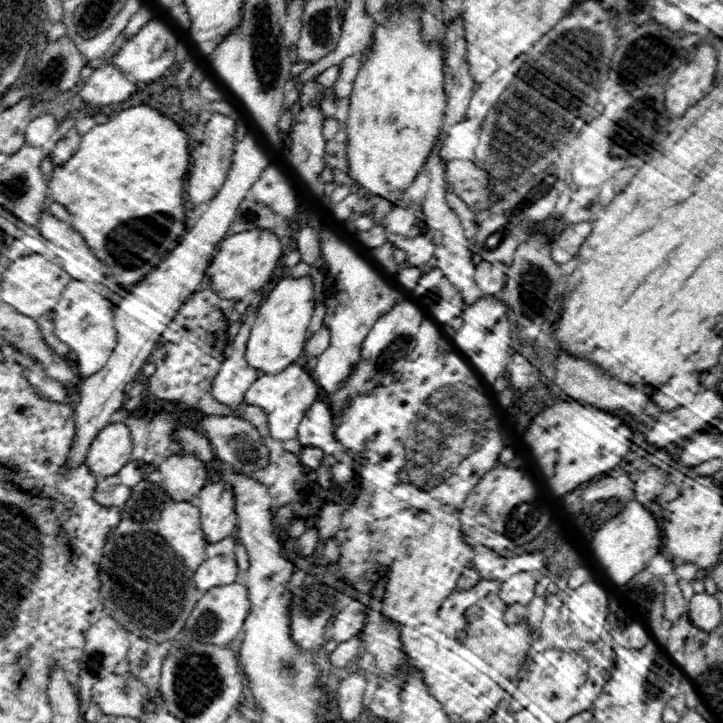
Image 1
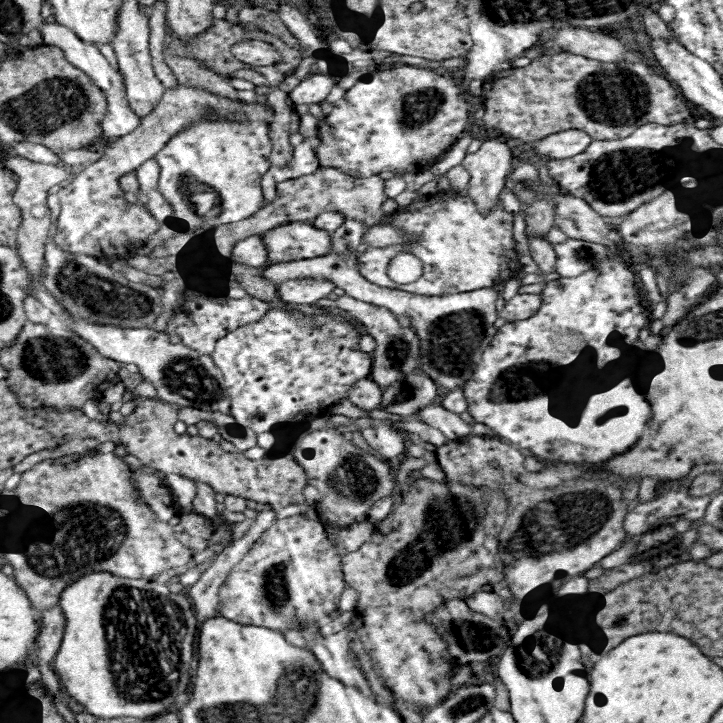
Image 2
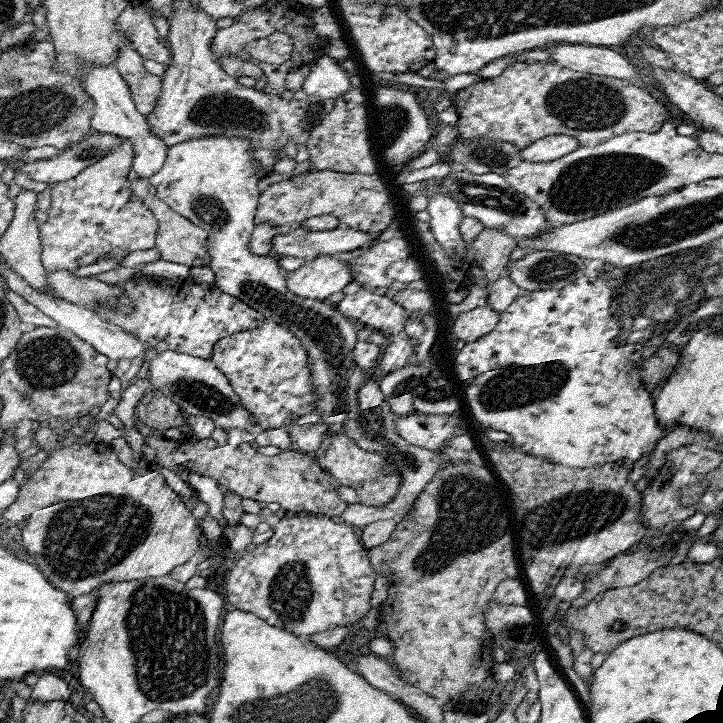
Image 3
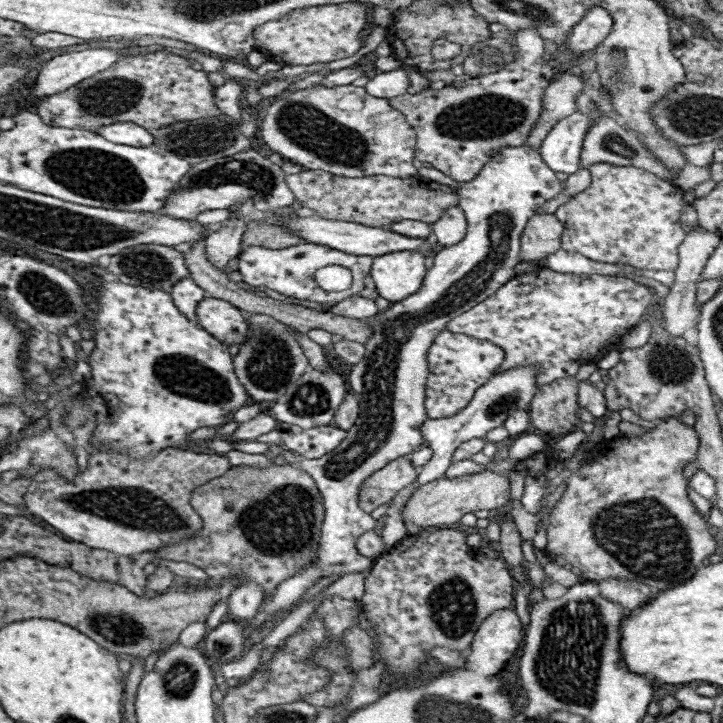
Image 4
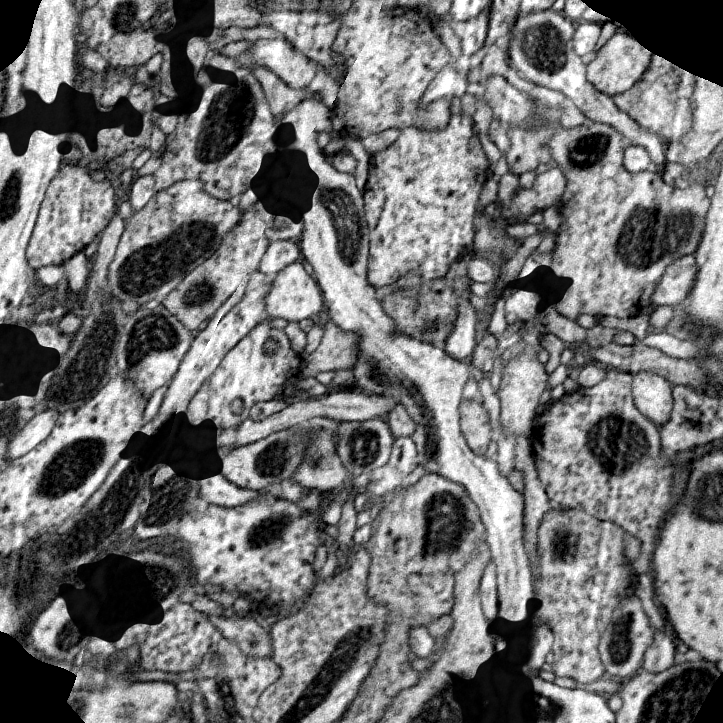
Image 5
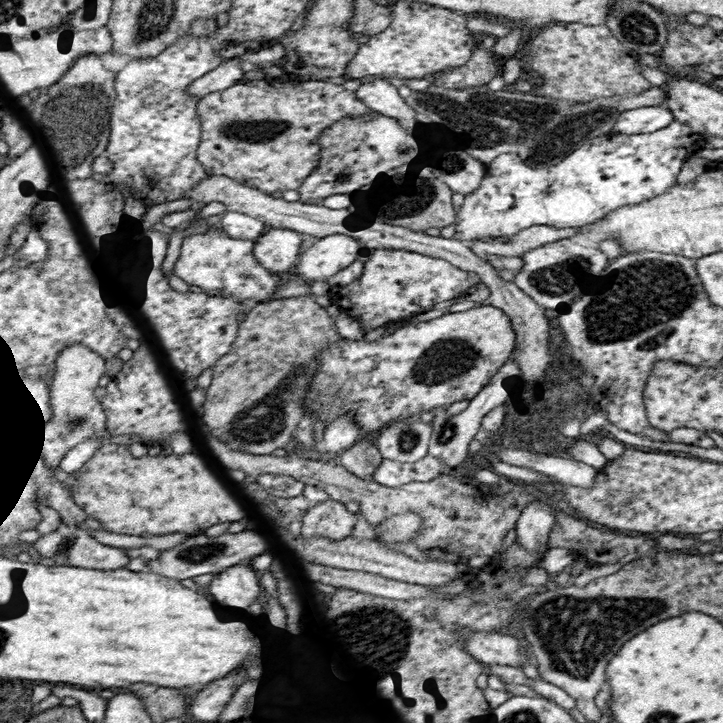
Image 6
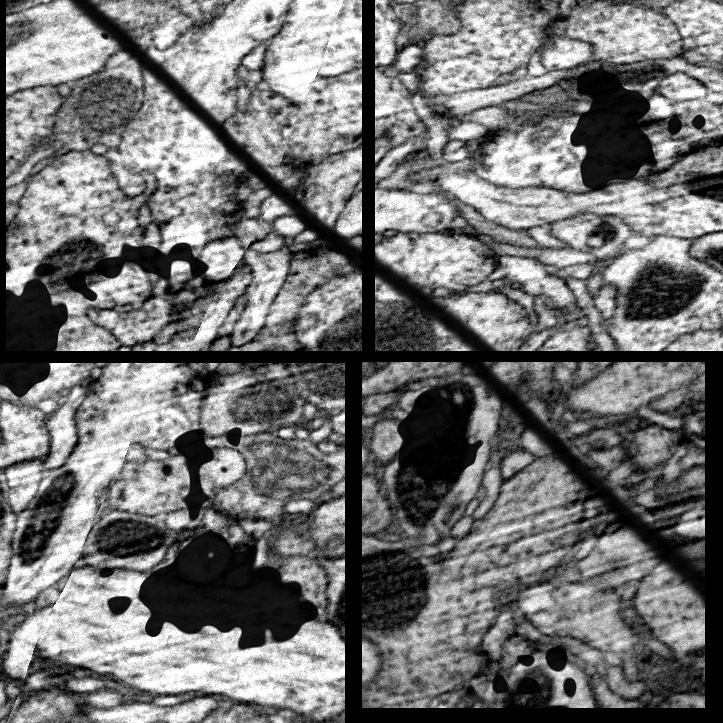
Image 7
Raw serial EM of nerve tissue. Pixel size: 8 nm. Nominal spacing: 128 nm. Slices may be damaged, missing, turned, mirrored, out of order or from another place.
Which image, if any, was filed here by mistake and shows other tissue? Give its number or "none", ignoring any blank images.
1

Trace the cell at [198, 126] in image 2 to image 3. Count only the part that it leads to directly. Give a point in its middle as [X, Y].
[212, 181]

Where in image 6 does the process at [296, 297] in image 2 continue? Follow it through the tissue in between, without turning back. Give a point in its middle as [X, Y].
[330, 255]

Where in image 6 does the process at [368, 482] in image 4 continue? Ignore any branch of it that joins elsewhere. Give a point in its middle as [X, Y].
[330, 518]

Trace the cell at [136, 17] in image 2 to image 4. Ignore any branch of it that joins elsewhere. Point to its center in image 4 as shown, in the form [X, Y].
[559, 99]

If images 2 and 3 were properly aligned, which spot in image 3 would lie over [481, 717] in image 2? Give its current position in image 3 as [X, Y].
[510, 708]

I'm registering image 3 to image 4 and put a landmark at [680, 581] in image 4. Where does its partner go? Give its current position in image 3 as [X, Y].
[60, 576]

